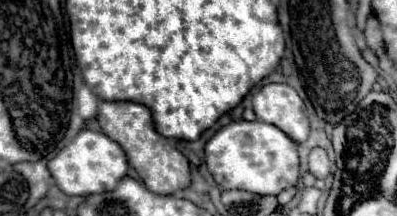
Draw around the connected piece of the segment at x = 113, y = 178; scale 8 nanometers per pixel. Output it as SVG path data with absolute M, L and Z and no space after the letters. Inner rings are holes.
M80 130L78 136L64 146L50 162L48 170L56 180L56 186L68 196L88 196L104 190L114 190L118 180L126 176L128 162L124 150L102 132Z

